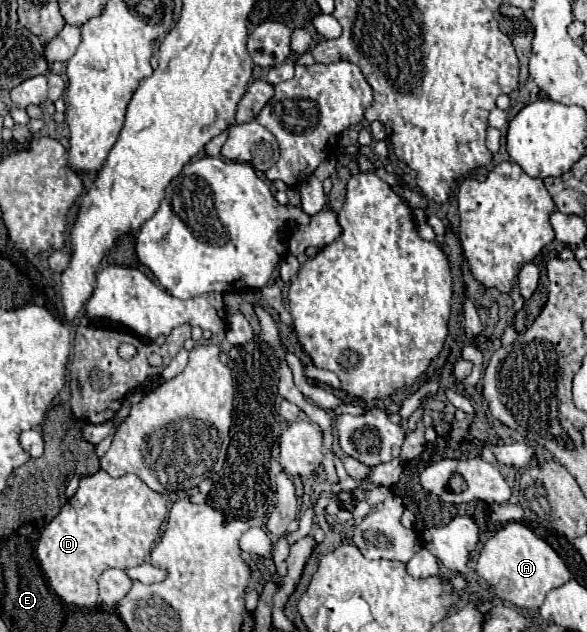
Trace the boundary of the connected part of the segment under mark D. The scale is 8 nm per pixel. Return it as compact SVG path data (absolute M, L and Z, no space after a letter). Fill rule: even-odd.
M98 470L92 476L80 478L76 494L64 504L60 514L42 530L38 540L36 556L48 578L48 585L66 604L94 606L98 602L98 576L106 568L128 568L138 566L150 554L150 548L160 532L166 518L166 500L162 494L150 490L138 476L126 474L122 478L112 478L108 472Z

